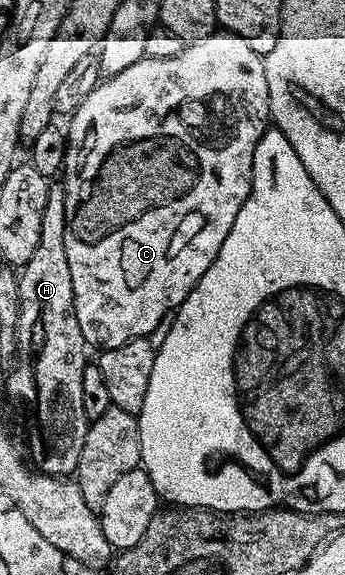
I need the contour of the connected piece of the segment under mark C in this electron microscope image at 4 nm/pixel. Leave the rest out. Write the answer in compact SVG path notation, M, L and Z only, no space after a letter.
M215 33L203 39L187 42L182 51L176 53L176 57L164 57L163 59L147 59L144 57L140 61L136 61L136 65L128 65L128 69L124 69L124 73L116 73L103 78L98 87L92 89L92 93L88 93L88 97L84 97L84 105L80 105L80 109L76 109L73 115L69 116L68 123L70 123L70 127L68 126L66 131L66 165L64 168L64 176L66 175L66 180L64 180L66 188L66 232L64 233L64 245L68 249L68 270L72 272L72 293L74 294L76 321L80 321L80 333L84 337L87 348L94 349L94 347L98 347L97 349L107 351L108 349L116 349L133 339L144 339L153 336L156 325L163 323L167 316L186 300L188 293L200 281L200 277L204 277L204 273L212 265L212 261L216 261L216 253L220 253L220 245L224 245L224 237L228 237L228 233L232 229L232 221L236 221L236 213L240 213L240 209L248 197L252 177L254 176L256 145L263 133L268 129L270 122L266 60L248 46L248 41L244 41L244 37L236 37L229 33Z

